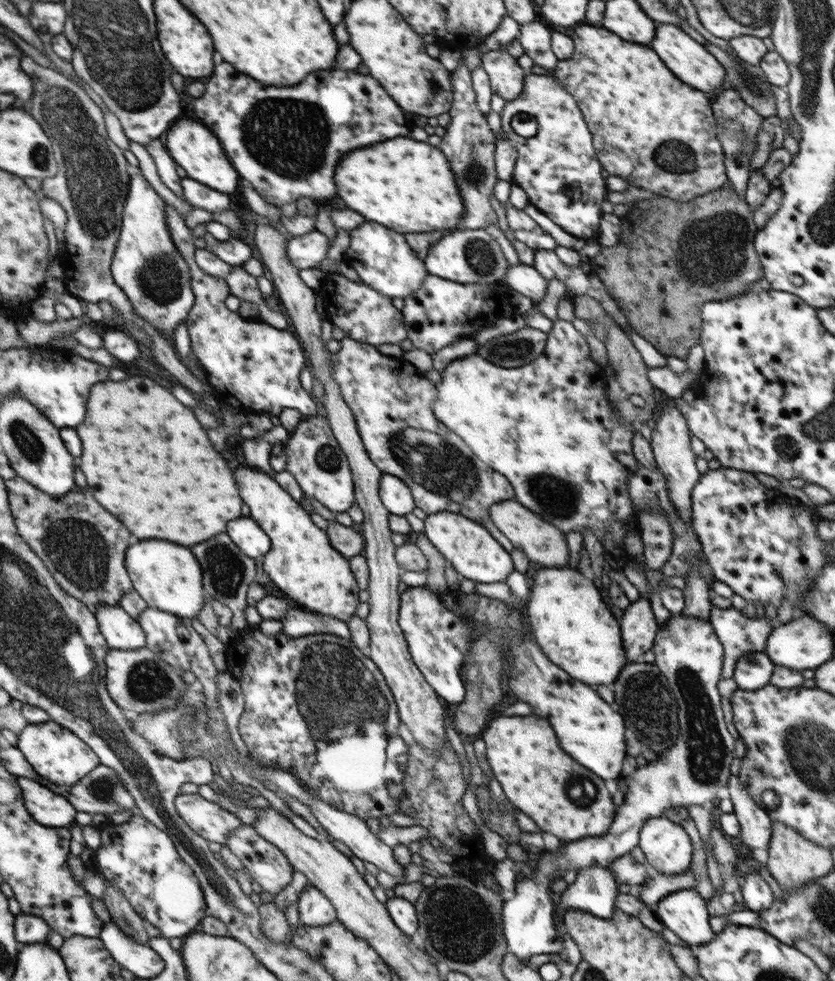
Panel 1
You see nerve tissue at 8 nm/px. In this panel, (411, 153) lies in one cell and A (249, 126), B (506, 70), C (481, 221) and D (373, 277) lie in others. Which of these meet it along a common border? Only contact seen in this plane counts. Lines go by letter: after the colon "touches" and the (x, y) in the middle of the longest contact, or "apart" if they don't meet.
A: touches (359, 148)
B: apart
C: touches (456, 184)
D: touches (386, 226)

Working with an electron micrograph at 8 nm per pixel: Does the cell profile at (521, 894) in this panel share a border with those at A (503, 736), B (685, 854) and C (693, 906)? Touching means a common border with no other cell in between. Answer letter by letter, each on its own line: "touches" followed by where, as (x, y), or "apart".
A: touches (593, 836)
B: touches (643, 826)
C: apart

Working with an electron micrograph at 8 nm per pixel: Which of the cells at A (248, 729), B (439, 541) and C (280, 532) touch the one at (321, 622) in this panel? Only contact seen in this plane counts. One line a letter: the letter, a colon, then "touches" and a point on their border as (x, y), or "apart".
A: touches (315, 633)
B: apart
C: touches (319, 613)

